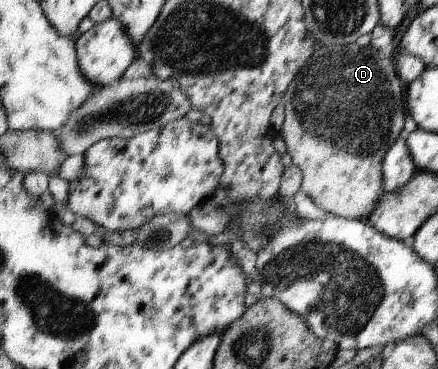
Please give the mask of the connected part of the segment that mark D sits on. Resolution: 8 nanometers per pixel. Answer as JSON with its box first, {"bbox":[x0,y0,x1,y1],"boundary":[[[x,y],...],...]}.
{"bbox":[280,43,406,220],"boundary":[[[316,43],[313,56],[306,62],[301,72],[297,74],[292,84],[290,84],[289,89],[286,90],[285,97],[282,98],[286,111],[280,136],[283,137],[286,143],[286,151],[290,155],[293,165],[298,166],[302,172],[303,180],[301,183],[301,191],[312,199],[312,202],[314,202],[318,209],[322,209],[333,216],[366,220],[370,214],[372,214],[372,210],[378,206],[378,200],[380,200],[385,193],[385,180],[382,179],[382,166],[384,165],[386,152],[398,142],[400,132],[402,132],[402,126],[404,126],[404,118],[406,118],[402,82],[400,82],[400,78],[396,76],[394,72],[396,72],[396,70],[394,70],[392,57],[383,54],[383,52],[376,50],[376,48],[372,48],[372,46],[359,47],[356,43],[321,46]]]}

